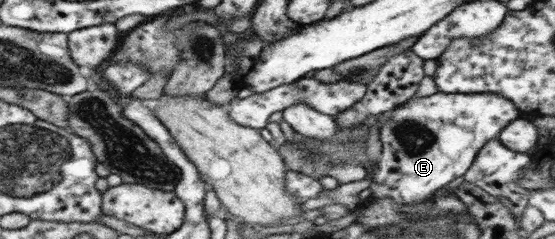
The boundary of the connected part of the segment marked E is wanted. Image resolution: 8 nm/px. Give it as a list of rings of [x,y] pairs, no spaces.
[[[441,92],[434,93],[430,97],[420,97],[410,99],[408,103],[404,103],[392,110],[392,112],[387,113],[389,120],[384,123],[384,126],[380,129],[380,139],[382,141],[382,155],[380,161],[377,163],[377,166],[372,171],[372,180],[370,184],[371,197],[377,197],[379,200],[383,197],[389,197],[393,199],[396,203],[422,203],[427,199],[430,199],[435,195],[435,193],[442,187],[445,187],[454,181],[456,177],[462,177],[467,171],[468,168],[472,165],[476,154],[478,151],[482,150],[482,147],[485,147],[486,143],[494,139],[499,139],[499,135],[502,133],[501,129],[504,129],[506,125],[520,117],[520,111],[516,108],[516,105],[504,99],[504,97],[498,97],[496,93],[484,93],[484,94],[444,94]]]

